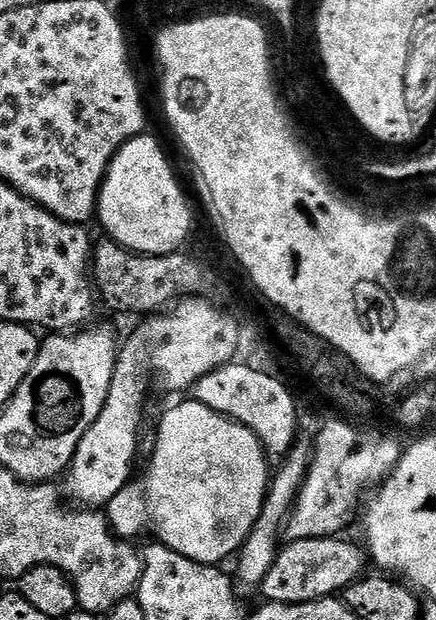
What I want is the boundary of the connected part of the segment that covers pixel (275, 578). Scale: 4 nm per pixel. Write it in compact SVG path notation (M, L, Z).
M344 537L285 542L264 578L263 598L270 603L309 603L335 596L365 574L364 559L366 563L365 548L347 543Z

